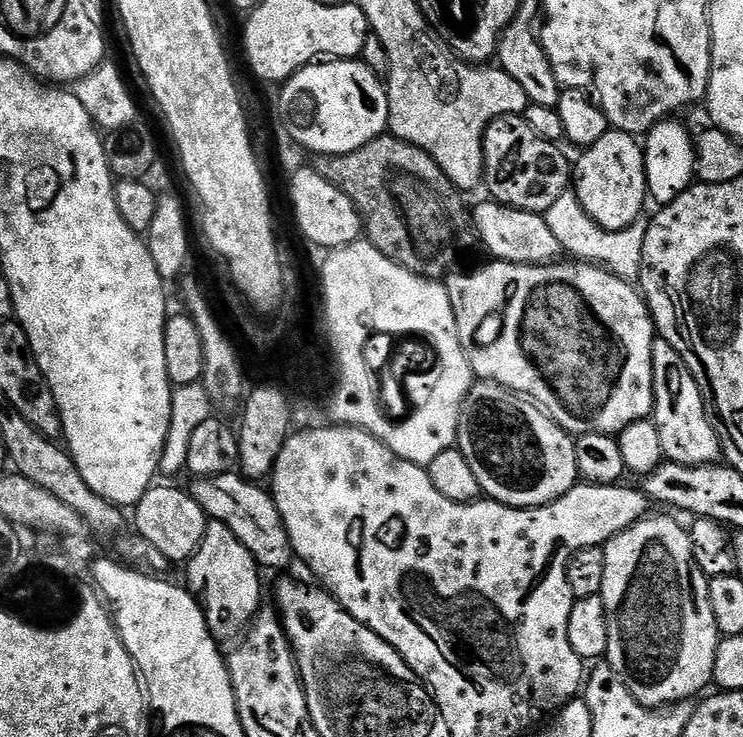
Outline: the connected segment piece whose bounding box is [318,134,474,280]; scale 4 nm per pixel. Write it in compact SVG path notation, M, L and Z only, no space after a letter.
M385 134L366 142L366 146L350 154L327 157L323 163L319 165L318 171L330 183L338 185L360 211L360 219L364 221L363 235L368 243L382 250L386 258L409 268L414 274L440 280L449 271L447 268L455 262L456 251L463 244L474 240L472 217L469 209L464 209L465 197L459 188L453 186L450 178L446 178L442 166L438 166L438 162L426 154L426 150L400 140L397 136Z

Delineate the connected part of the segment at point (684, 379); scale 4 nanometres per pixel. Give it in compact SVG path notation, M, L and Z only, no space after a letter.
M663 338L652 343L652 403L651 419L662 438L662 450L671 463L698 466L714 464L721 459L720 439L704 409L704 399L698 390L698 382L690 374L682 354Z

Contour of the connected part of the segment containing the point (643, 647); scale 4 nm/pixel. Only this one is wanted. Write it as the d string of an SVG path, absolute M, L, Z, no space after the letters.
M649 514L634 526L622 530L617 536L613 536L607 544L603 545L603 550L606 554L606 574L602 577L602 590L599 596L604 599L606 614L608 615L608 655L606 663L615 670L618 678L622 678L622 682L626 682L630 694L634 694L634 698L638 698L638 702L647 708L663 710L671 705L682 704L699 697L701 695L699 692L707 684L711 685L713 683L712 671L714 670L716 647L720 645L722 637L718 626L714 622L714 610L710 610L709 577L705 576L702 569L696 564L689 529L685 525L683 528L678 521L671 520L668 516Z

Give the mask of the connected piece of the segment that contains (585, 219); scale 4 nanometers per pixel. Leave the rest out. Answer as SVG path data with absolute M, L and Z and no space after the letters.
M569 190L550 206L550 210L544 213L547 226L554 233L561 249L568 255L574 255L575 259L595 263L607 267L609 272L621 277L623 280L635 281L641 270L642 245L645 241L647 223L639 220L621 232L608 232L598 226L578 202L575 191Z

